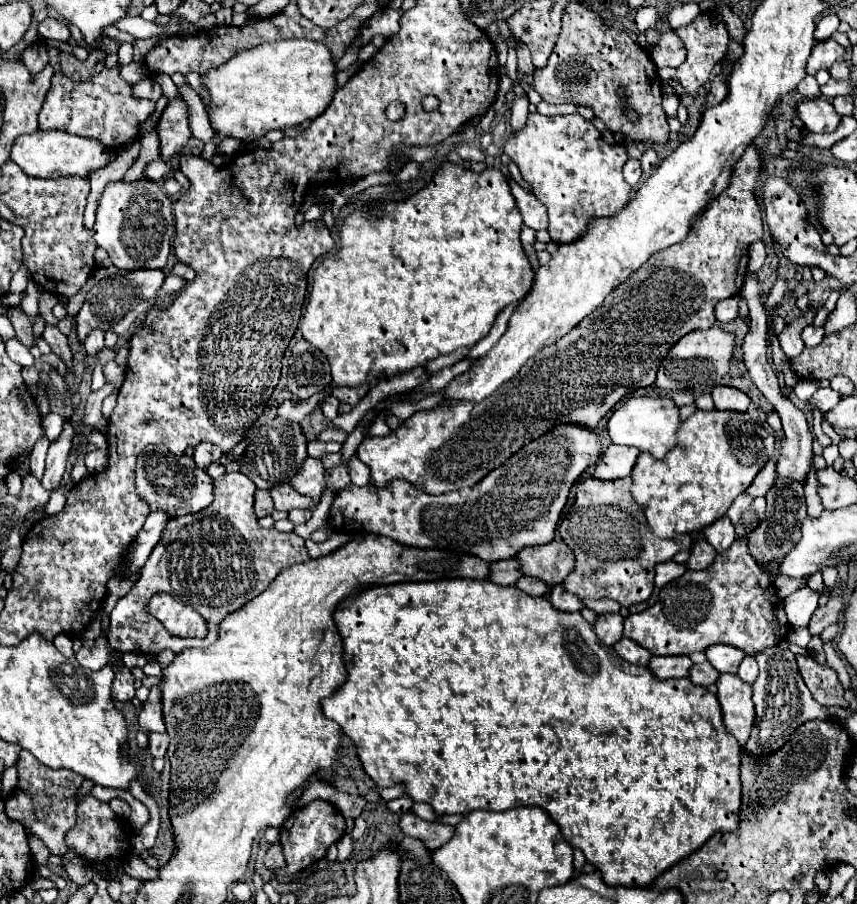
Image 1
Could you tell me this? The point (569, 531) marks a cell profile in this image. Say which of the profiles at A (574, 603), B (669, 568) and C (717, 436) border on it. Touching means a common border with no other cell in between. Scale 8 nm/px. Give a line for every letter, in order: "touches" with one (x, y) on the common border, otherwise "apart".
A: touches (570, 592)
B: touches (653, 579)
C: touches (637, 502)

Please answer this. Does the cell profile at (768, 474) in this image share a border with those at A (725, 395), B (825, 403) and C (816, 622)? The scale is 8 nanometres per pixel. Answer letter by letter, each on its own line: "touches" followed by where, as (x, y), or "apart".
A: apart
B: apart
C: apart

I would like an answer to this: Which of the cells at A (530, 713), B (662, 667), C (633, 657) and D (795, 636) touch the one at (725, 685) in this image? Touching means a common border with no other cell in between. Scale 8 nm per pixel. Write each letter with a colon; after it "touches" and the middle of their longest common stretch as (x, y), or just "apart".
A: touches (724, 725)
B: apart
C: apart
D: apart

